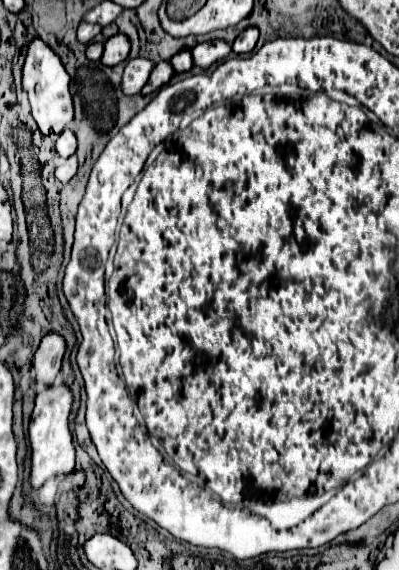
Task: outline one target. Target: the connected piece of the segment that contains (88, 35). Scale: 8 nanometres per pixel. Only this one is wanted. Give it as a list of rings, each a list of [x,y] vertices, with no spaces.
[[[81,22],[79,24],[79,30],[77,30],[77,38],[79,42],[91,42],[97,34],[101,34],[101,26],[95,26],[95,24],[89,24],[89,22]]]

